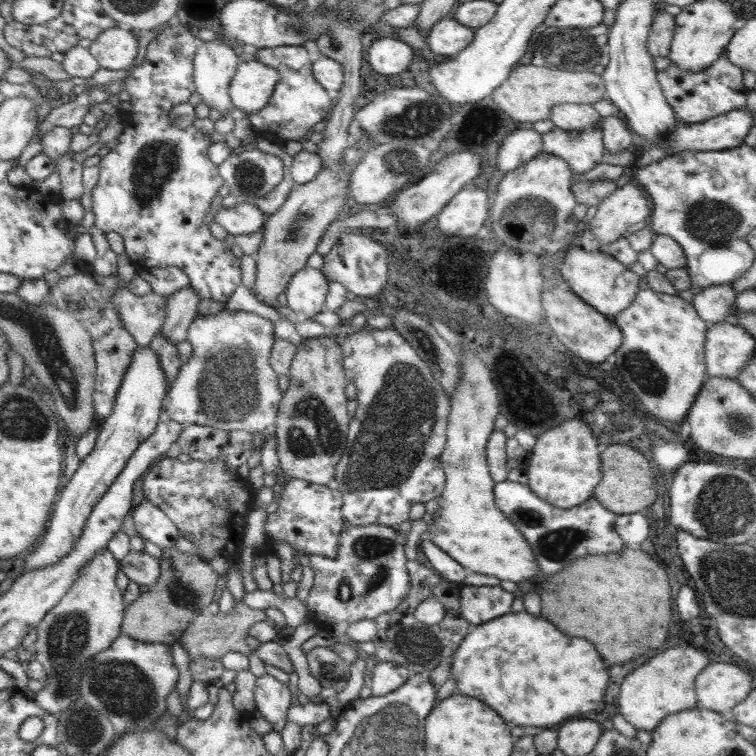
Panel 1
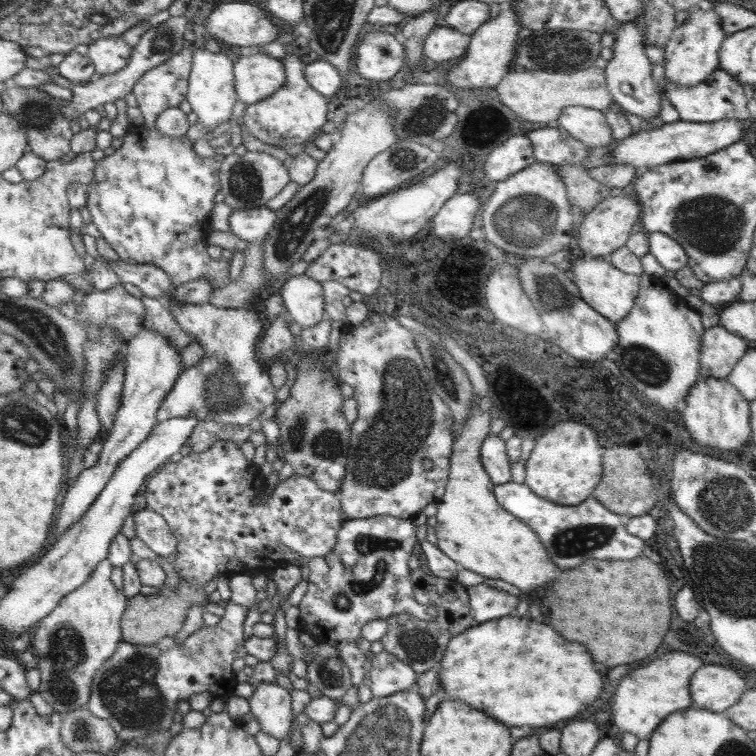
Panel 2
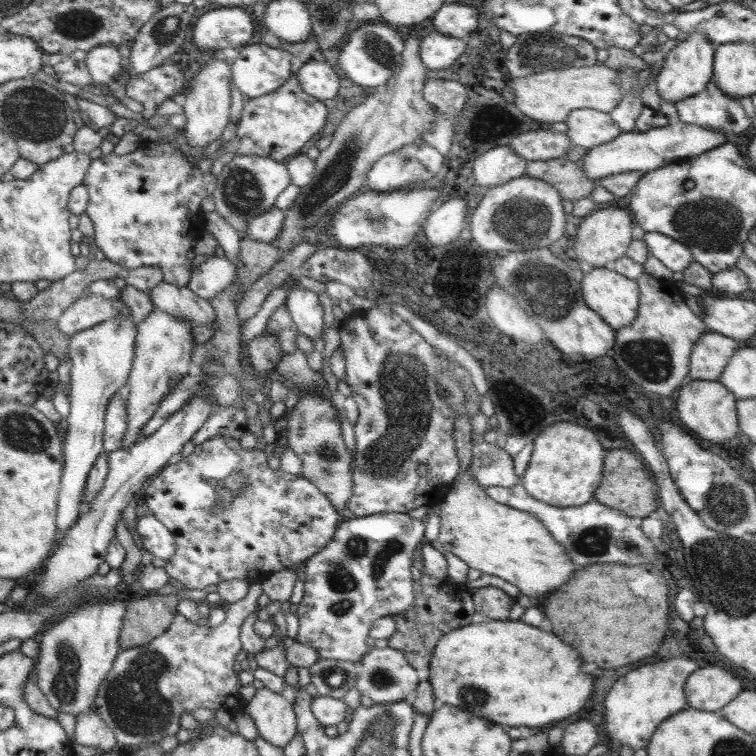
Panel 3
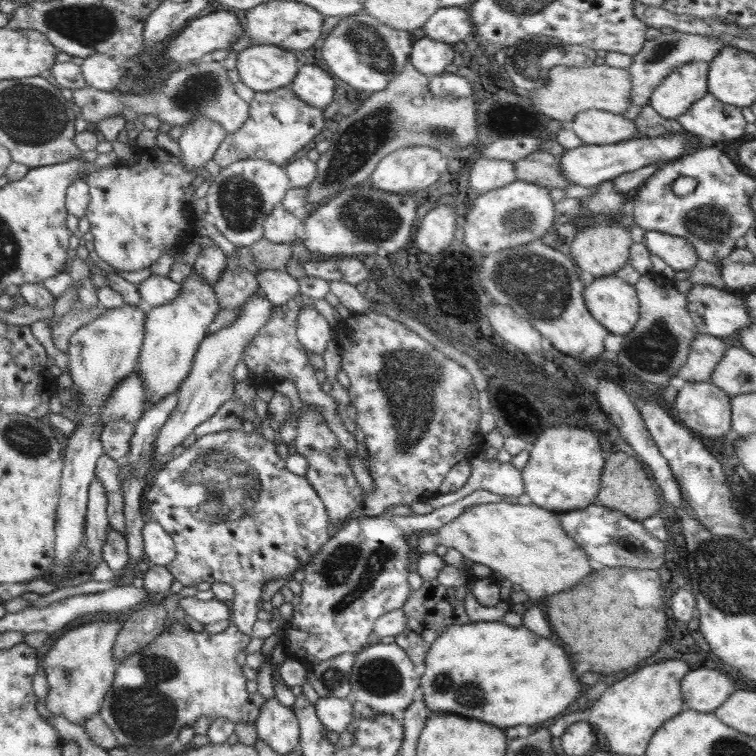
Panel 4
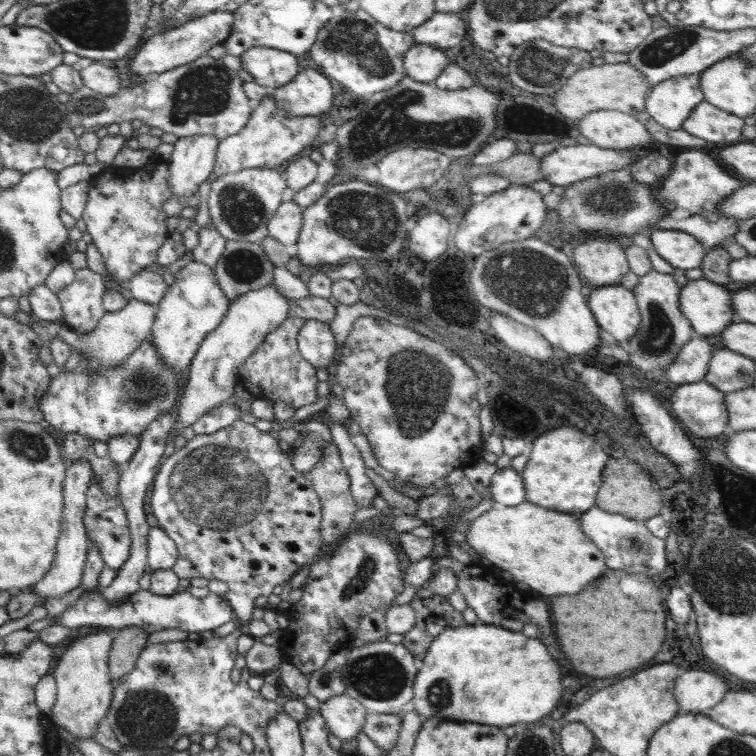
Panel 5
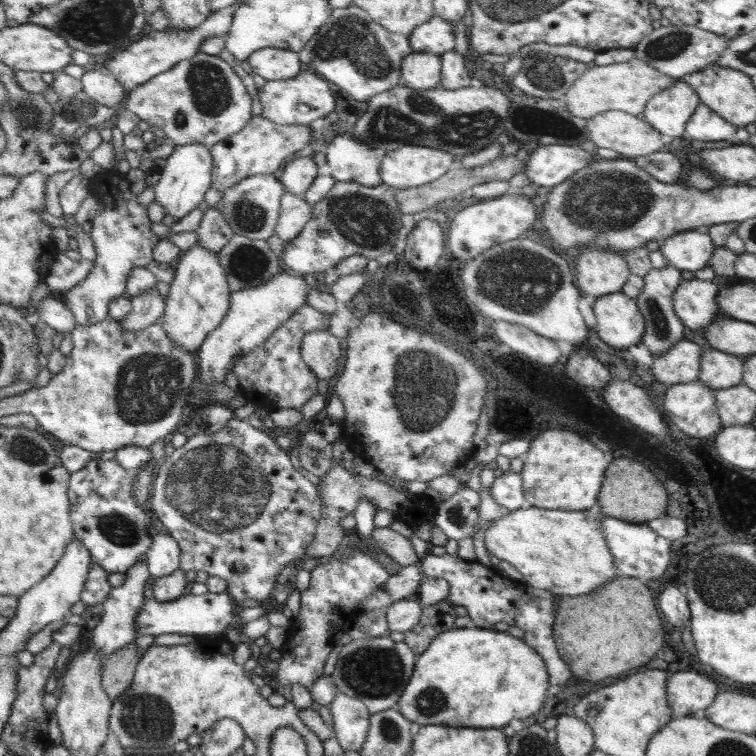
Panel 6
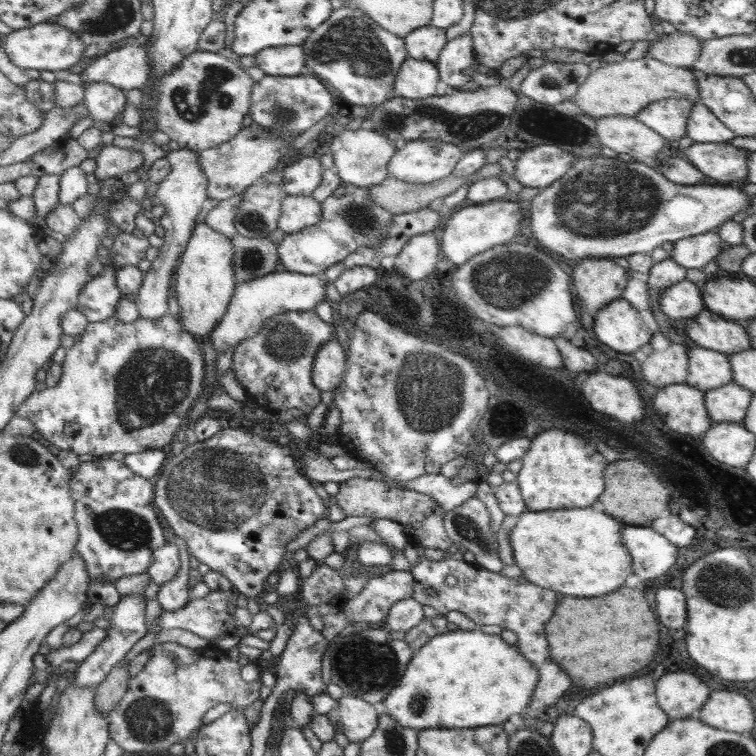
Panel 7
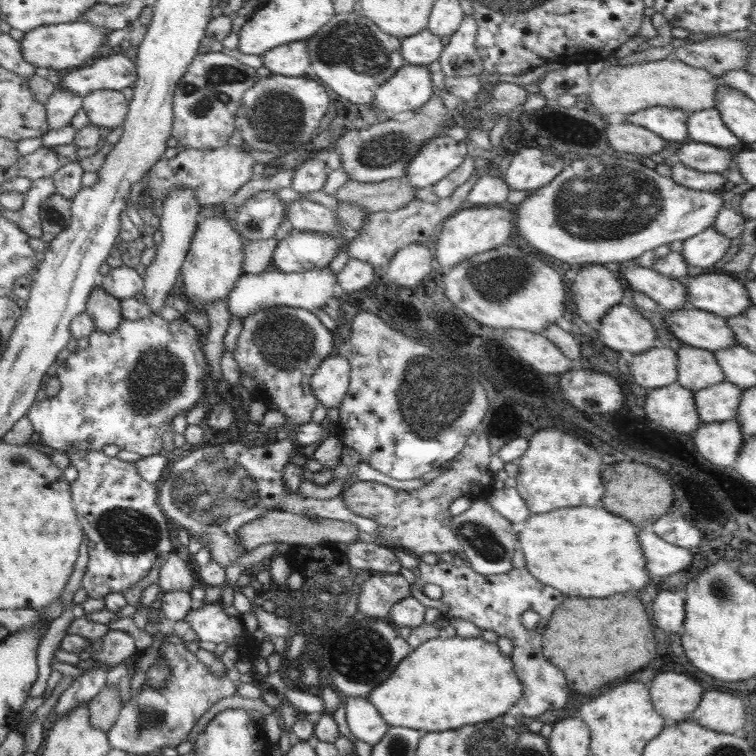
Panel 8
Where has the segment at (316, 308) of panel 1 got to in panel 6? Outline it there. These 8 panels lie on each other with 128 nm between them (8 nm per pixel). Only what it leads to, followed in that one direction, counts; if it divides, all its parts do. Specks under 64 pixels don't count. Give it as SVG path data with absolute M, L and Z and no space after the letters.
M328 329L306 333L301 342L301 357L318 380L330 380L338 372L342 358L340 339Z

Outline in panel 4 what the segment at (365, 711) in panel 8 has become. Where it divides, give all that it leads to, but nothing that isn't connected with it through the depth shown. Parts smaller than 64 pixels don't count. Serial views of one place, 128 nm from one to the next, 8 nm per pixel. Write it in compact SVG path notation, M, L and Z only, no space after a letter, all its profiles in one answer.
M335 697L318 698L315 702L315 714L325 730L344 732L352 730L356 721L353 713L353 700Z

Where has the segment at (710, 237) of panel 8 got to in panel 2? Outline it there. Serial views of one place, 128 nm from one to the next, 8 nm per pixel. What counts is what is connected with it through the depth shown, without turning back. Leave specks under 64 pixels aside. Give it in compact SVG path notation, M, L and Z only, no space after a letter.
M647 233L649 252L666 271L684 268L688 262L686 251L673 238L662 233Z

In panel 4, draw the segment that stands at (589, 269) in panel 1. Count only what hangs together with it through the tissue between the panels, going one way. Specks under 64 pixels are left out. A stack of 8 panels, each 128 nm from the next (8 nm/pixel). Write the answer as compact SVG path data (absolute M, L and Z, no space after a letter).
M615 274L586 278L583 297L590 314L612 334L628 334L639 319L636 289Z

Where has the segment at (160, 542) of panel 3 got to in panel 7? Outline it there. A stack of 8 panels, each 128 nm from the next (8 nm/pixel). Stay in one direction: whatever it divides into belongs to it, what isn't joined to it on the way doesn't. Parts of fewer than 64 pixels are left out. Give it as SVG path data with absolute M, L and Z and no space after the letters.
M166 543L154 552L153 562L147 568L154 588L171 581L180 568L178 544Z

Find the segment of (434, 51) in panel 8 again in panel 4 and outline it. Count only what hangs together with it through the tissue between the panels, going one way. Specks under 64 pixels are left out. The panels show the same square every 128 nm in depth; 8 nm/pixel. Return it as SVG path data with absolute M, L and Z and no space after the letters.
M464 8L438 9L418 31L418 34L435 41L455 45L474 33L471 16Z

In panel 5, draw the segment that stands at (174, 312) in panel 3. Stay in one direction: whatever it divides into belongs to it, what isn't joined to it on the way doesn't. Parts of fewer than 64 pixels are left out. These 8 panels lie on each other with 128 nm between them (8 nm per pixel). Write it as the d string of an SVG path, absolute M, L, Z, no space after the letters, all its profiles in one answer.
M146 268L137 272L129 283L130 296L134 301L157 305L169 287L162 275Z

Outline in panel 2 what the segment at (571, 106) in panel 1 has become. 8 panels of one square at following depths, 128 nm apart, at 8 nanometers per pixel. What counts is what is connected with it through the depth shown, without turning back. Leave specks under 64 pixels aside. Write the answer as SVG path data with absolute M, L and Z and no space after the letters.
M569 106L560 111L557 123L589 148L613 143L605 112L585 106Z

